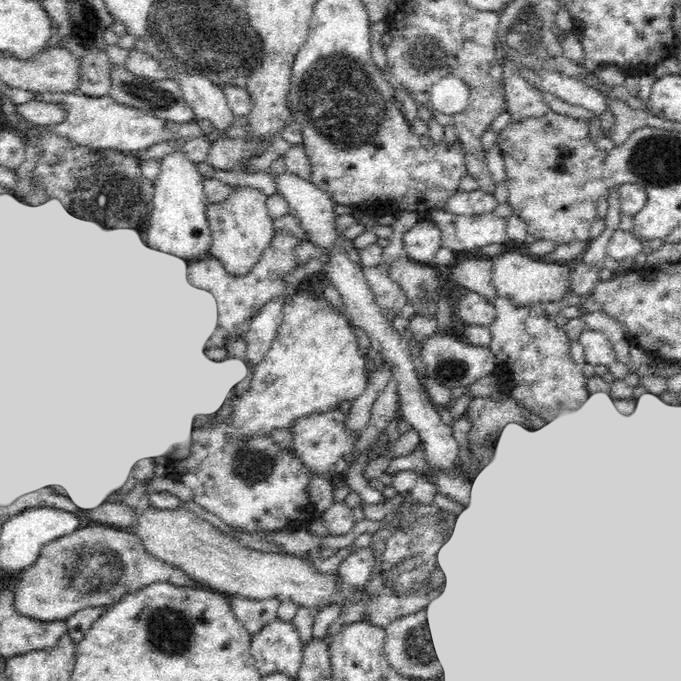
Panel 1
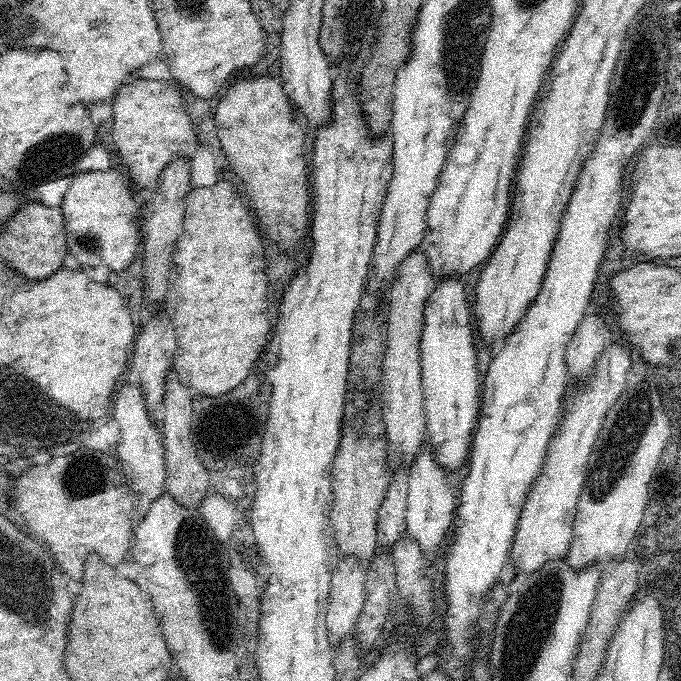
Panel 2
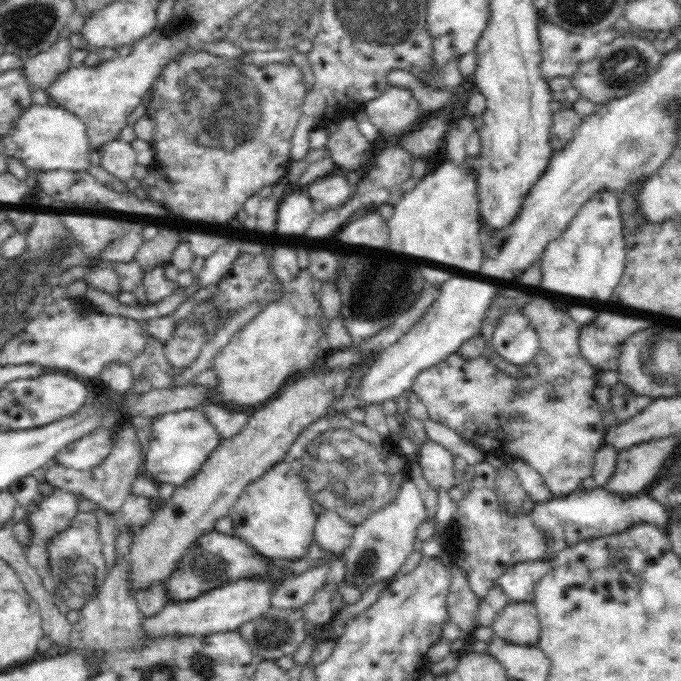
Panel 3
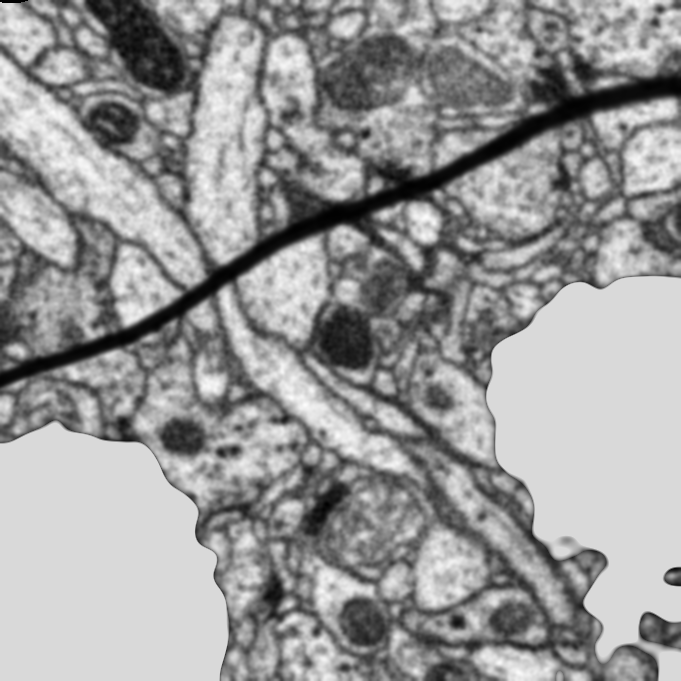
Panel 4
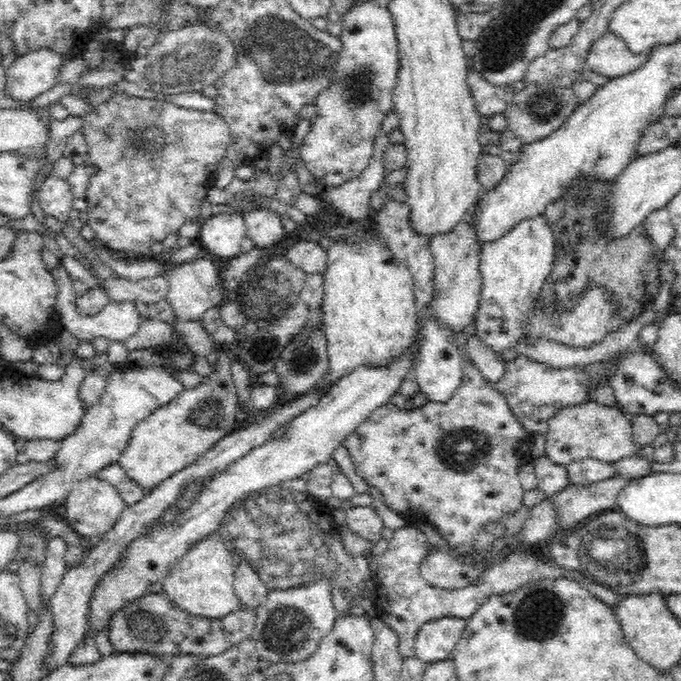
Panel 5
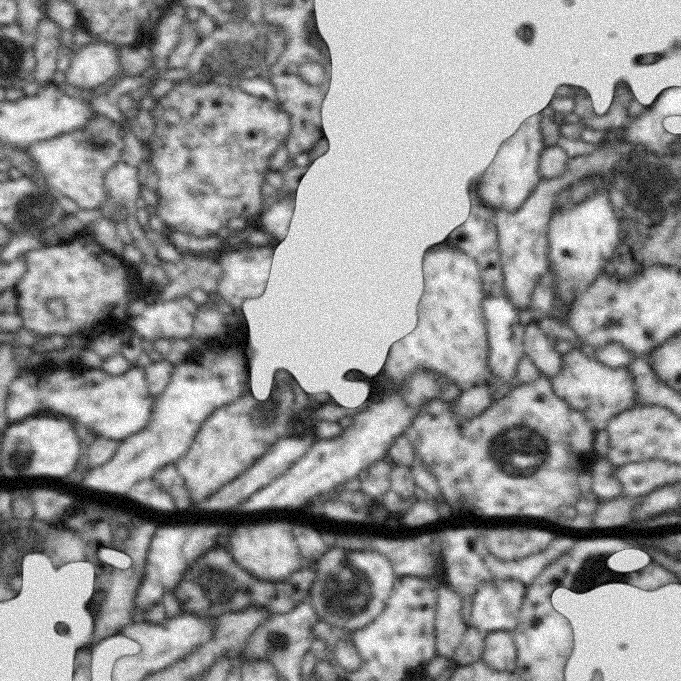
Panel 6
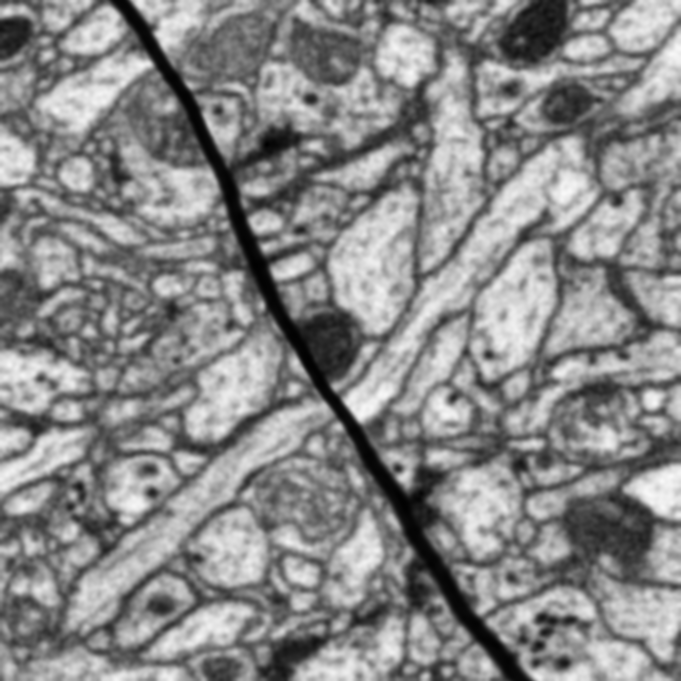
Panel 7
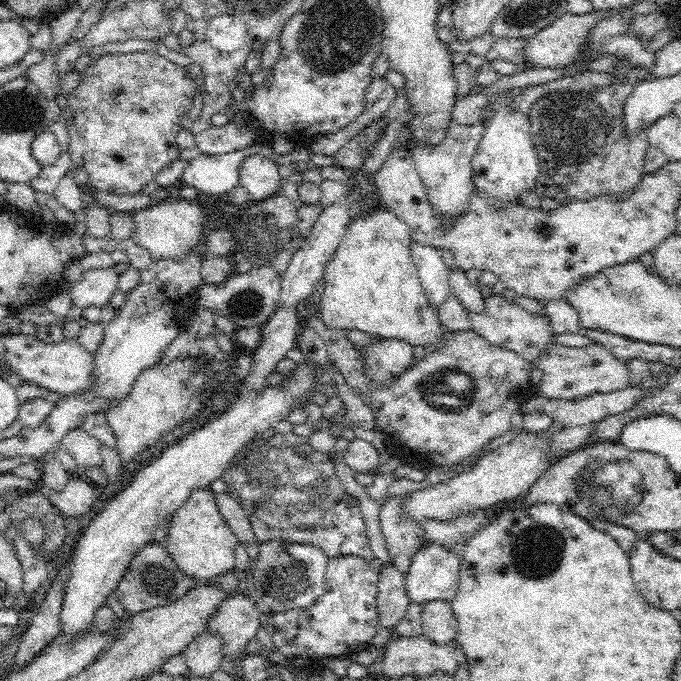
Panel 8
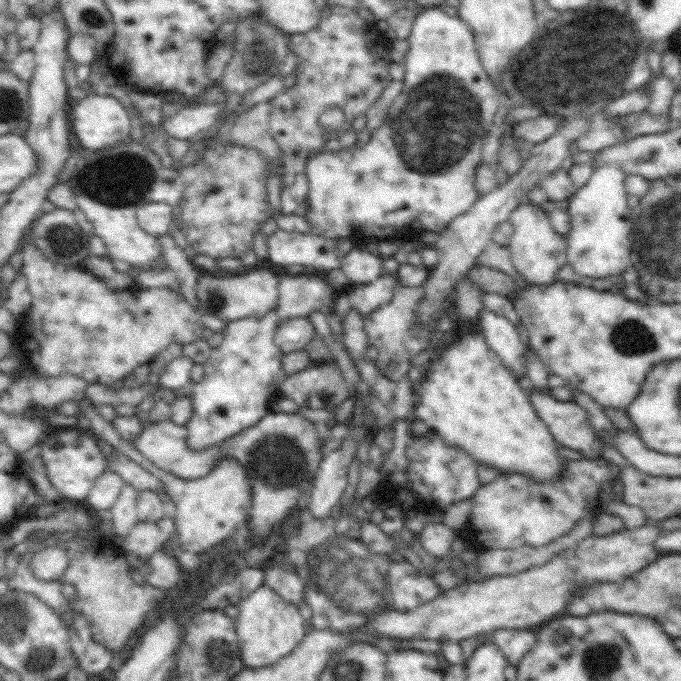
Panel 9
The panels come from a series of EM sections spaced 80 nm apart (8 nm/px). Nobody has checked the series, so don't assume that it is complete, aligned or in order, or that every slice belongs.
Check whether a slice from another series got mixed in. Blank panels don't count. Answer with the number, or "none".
2

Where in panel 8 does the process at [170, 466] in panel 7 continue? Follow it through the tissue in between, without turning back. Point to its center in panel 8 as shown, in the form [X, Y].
[87, 451]

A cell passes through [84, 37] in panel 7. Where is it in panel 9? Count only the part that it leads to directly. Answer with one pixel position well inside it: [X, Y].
[100, 122]

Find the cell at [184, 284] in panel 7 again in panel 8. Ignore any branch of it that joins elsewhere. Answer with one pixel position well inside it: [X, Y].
[98, 287]

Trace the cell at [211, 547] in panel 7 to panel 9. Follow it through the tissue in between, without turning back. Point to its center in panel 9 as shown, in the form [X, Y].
[268, 629]

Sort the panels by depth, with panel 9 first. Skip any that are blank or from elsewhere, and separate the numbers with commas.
9, 1, 8, 6, 5, 4, 3, 7

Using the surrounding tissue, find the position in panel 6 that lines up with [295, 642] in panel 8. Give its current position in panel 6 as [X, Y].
[355, 662]

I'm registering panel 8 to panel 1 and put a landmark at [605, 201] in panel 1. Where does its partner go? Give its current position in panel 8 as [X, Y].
[79, 148]

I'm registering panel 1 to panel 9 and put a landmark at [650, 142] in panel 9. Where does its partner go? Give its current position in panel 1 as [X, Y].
[130, 113]

